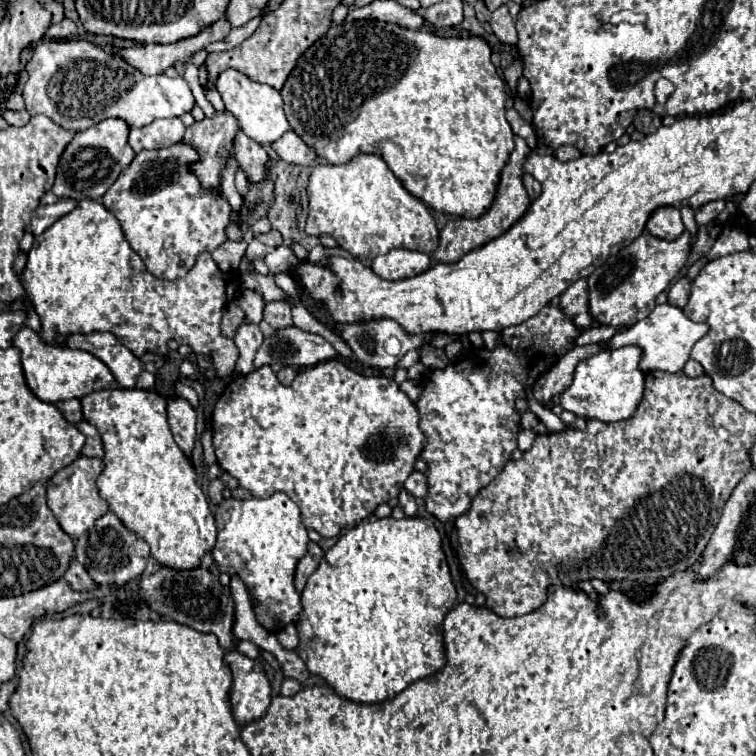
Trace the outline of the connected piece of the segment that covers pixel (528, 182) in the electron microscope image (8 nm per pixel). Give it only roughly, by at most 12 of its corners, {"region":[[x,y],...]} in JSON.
{"region":[[524,175],[522,183],[530,195],[536,199],[540,195],[540,183],[532,175]]}

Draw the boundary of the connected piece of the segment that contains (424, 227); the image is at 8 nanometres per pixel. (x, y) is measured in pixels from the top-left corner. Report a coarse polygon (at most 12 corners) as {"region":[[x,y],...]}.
{"region":[[378,155],[316,165],[308,235],[356,259],[434,253],[438,227]]}

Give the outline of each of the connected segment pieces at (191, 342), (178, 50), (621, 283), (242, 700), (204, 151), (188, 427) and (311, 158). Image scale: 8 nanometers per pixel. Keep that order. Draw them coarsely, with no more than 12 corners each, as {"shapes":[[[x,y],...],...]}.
{"shapes":[[[102,203],[34,239],[40,339],[110,331],[136,357],[176,339],[234,375],[220,333],[238,275],[212,255],[156,279]],[[222,17],[194,37],[170,45],[120,49],[144,75],[188,63],[196,51],[224,39],[232,25]],[[642,233],[588,277],[592,319],[632,327],[684,267],[688,233]],[[236,649],[230,703],[240,727],[266,715],[270,681],[258,659]],[[216,111],[186,127],[182,143],[198,151],[190,171],[220,193],[240,125]],[[184,399],[168,401],[168,423],[176,445],[190,457],[196,413]],[[284,133],[272,149],[286,163],[314,165],[316,151],[296,133]]]}

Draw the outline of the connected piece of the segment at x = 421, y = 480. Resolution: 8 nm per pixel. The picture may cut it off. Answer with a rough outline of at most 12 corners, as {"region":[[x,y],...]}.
{"region":[[414,471],[404,489],[412,497],[426,497],[426,475]]}

